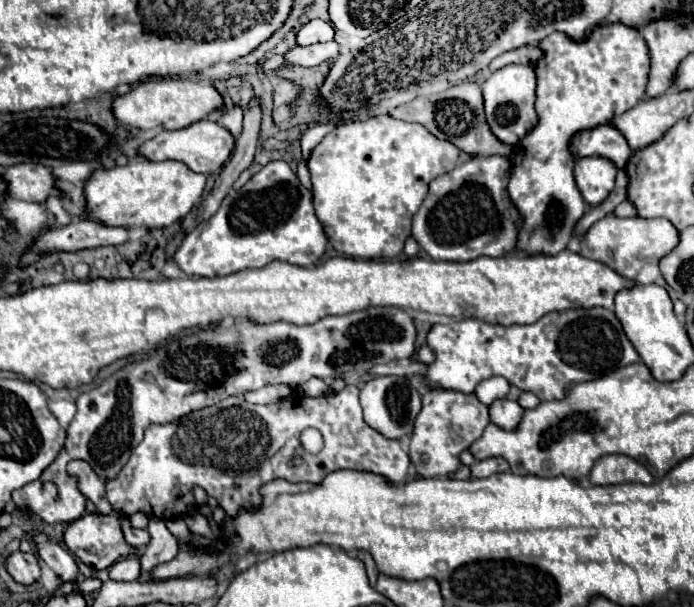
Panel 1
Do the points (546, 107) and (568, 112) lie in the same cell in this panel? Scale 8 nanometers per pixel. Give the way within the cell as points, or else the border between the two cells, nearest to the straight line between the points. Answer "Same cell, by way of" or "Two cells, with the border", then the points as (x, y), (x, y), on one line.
Same cell, by way of (554, 101)

